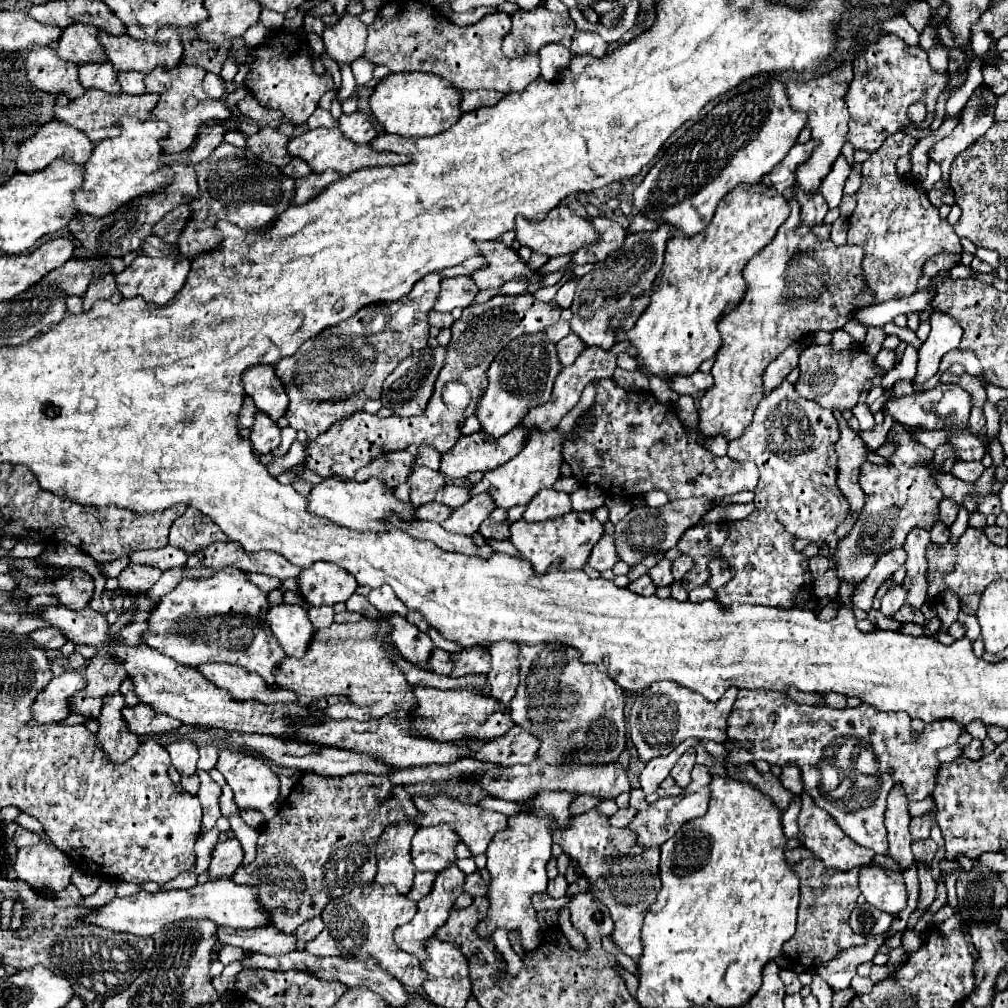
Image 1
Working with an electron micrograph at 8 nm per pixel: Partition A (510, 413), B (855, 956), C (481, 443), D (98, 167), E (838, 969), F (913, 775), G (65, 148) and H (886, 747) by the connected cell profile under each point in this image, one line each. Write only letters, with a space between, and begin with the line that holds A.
A
B E
C
D
F H
G

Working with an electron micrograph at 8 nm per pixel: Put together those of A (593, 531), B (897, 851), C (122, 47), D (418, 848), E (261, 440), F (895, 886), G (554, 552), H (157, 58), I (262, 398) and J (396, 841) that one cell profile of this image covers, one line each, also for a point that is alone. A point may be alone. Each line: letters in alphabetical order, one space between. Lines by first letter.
A G
B
C H
D
E
F
I
J

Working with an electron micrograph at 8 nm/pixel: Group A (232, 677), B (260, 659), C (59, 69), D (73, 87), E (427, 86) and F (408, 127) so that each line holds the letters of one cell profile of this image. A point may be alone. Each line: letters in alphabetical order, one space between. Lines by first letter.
A
B
C D
E F

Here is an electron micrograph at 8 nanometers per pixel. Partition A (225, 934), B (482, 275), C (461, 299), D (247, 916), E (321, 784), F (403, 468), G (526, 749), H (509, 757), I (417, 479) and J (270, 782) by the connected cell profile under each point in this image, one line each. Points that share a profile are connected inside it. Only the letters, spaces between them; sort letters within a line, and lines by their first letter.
A
B
C
D
E
F
G H
I
J

